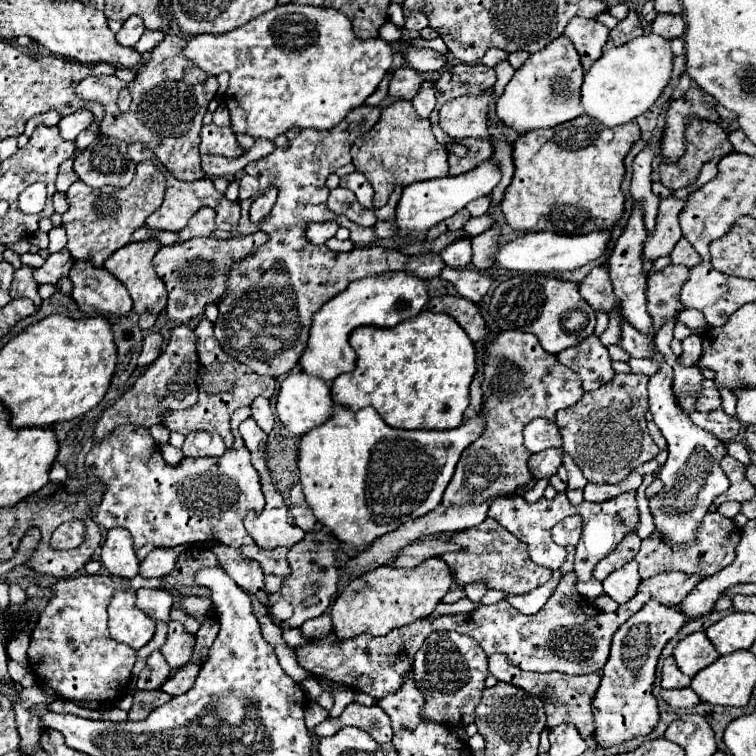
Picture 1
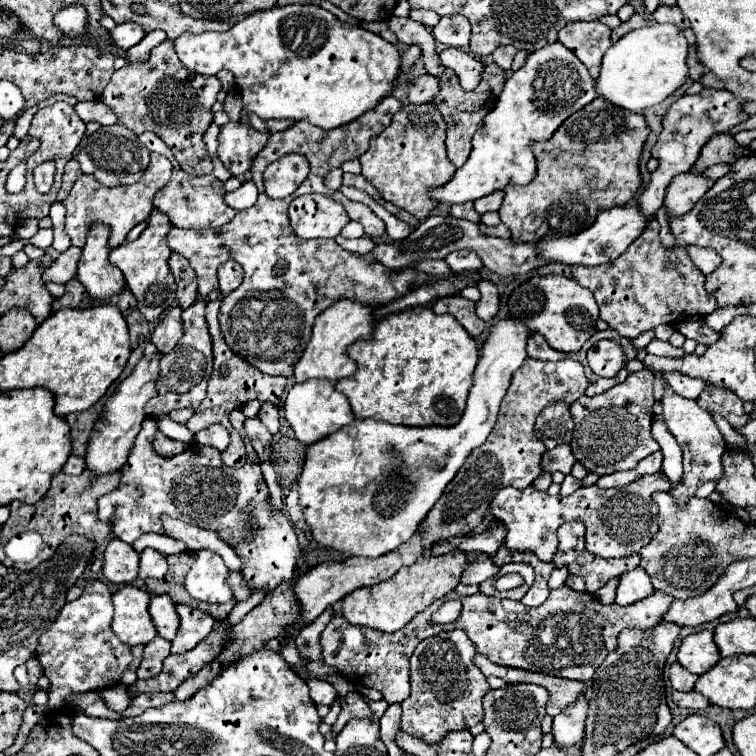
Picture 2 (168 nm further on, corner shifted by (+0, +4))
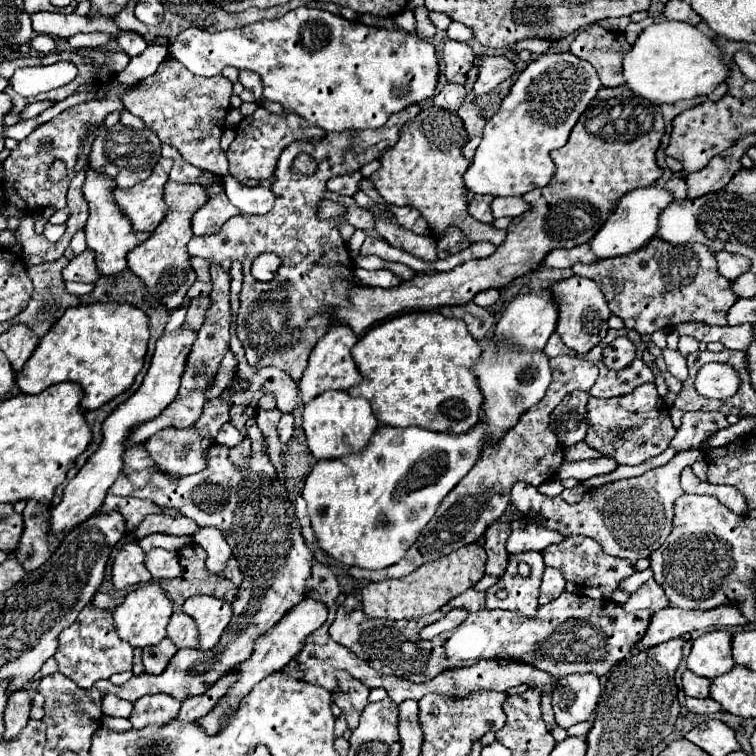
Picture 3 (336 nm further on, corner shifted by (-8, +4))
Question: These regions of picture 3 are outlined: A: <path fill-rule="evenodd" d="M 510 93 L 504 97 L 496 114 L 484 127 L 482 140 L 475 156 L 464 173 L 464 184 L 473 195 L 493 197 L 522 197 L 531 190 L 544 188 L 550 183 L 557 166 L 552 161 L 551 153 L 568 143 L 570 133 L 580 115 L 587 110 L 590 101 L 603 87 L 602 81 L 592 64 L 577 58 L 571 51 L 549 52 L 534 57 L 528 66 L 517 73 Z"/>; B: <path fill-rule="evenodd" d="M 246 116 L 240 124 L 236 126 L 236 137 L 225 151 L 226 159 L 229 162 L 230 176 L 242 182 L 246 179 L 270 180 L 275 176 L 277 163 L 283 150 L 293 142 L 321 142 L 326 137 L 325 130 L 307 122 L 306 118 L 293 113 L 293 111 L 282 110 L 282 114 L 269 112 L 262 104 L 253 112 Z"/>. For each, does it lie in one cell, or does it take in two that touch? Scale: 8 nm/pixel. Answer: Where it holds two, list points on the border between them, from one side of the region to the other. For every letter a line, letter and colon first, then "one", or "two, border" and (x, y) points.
A: one
B: one

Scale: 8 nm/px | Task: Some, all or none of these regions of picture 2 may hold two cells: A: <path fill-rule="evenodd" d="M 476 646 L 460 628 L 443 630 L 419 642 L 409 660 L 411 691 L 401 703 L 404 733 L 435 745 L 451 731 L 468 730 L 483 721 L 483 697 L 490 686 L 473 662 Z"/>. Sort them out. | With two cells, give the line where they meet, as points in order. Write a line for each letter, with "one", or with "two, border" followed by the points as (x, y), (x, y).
A: one

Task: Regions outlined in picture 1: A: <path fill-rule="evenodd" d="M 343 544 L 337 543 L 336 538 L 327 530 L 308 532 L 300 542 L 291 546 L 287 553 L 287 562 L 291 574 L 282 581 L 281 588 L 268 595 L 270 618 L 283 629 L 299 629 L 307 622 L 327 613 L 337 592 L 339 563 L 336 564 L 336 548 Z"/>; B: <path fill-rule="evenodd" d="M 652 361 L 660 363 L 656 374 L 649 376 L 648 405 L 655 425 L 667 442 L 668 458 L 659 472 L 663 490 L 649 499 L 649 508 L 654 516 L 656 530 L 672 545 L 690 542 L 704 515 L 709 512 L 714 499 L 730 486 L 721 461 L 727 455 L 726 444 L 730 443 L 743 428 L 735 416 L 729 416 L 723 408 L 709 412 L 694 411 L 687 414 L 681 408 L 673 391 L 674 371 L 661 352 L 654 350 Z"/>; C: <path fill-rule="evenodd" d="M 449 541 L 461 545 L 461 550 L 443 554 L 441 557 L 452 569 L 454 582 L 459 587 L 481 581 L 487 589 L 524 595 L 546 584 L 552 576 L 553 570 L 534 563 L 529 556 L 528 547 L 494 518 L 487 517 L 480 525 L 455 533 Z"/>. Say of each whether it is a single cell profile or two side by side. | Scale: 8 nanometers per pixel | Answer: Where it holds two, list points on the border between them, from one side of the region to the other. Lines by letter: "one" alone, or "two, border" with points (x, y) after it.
A: one
B: two, border (689, 415), (697, 425), (710, 431), (726, 443)
C: one

